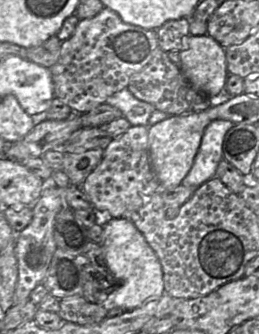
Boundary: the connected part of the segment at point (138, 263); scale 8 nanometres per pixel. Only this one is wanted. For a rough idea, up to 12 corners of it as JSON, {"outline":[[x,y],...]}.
{"outline":[[105,218],[102,306],[132,310],[165,293],[161,263],[127,218]]}

